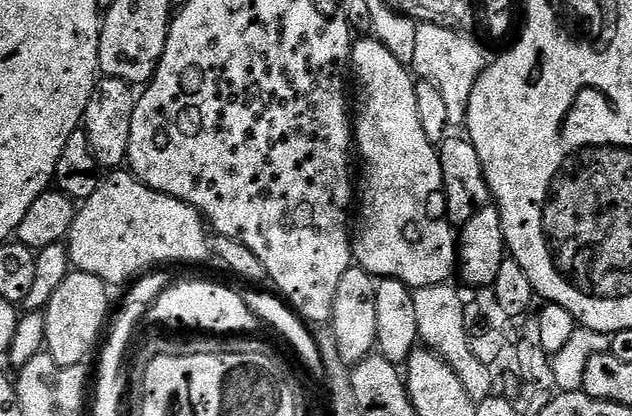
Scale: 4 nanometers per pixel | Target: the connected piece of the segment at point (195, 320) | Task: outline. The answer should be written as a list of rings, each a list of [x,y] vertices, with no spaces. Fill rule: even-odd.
[[[181,281],[162,288],[147,314],[157,325],[182,325],[185,331],[200,331],[205,335],[253,335],[259,329],[257,316],[243,303],[238,290],[216,285],[213,281]]]

